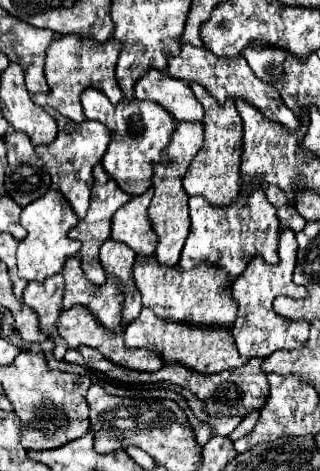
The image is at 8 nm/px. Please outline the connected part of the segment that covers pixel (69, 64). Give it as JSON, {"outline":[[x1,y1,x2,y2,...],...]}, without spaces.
{"outline":[[64,36,64,38,54,40,46,50,46,64,44,64,50,92,32,94,34,104,52,106,74,122,82,122,80,94,86,88,96,88,104,92,112,104,118,104,122,100,122,90,118,88,118,82,114,76,116,60,118,60,118,44,114,44,114,40,108,40,106,44,102,44,102,48,94,48,94,44,82,44,78,36]]}

